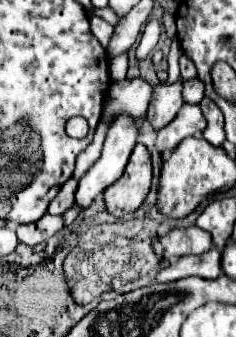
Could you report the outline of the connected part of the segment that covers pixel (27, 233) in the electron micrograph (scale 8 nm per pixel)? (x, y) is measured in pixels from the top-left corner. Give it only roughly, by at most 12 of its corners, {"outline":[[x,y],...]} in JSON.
{"outline":[[44,214],[36,224],[18,226],[22,244],[36,246],[62,230],[62,218]]}

